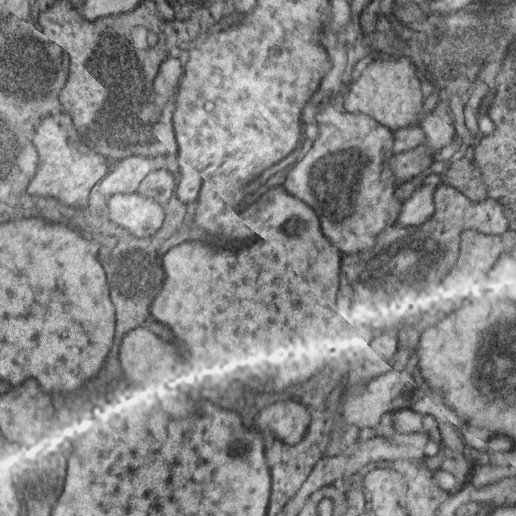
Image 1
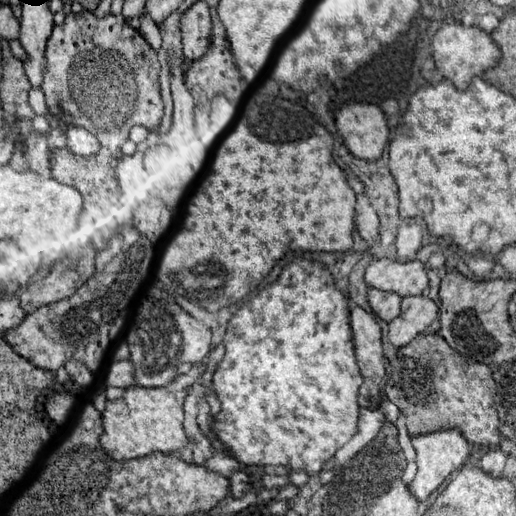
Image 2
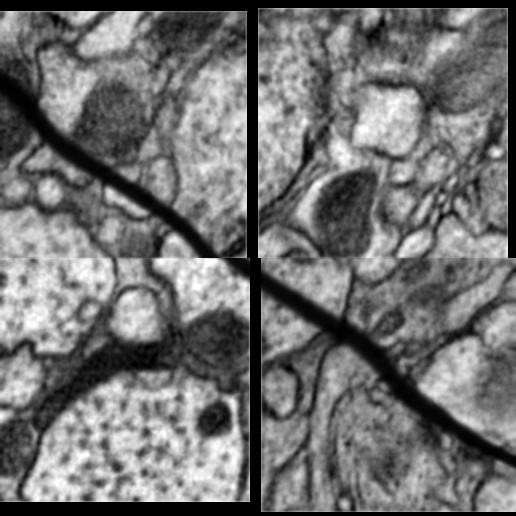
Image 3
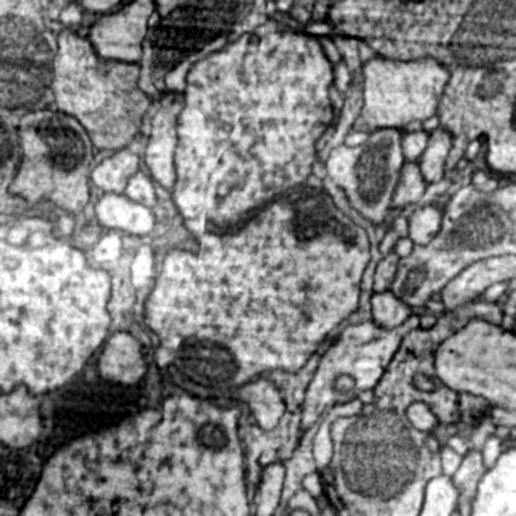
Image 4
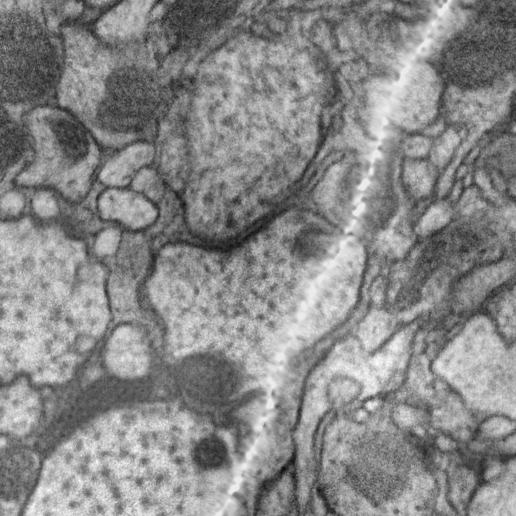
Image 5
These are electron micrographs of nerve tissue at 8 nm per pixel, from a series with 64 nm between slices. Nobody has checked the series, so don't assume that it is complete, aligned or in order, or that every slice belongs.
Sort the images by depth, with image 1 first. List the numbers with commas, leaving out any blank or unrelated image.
1, 3, 5, 2, 4

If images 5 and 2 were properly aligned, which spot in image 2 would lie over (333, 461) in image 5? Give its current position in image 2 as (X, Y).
(146, 80)

